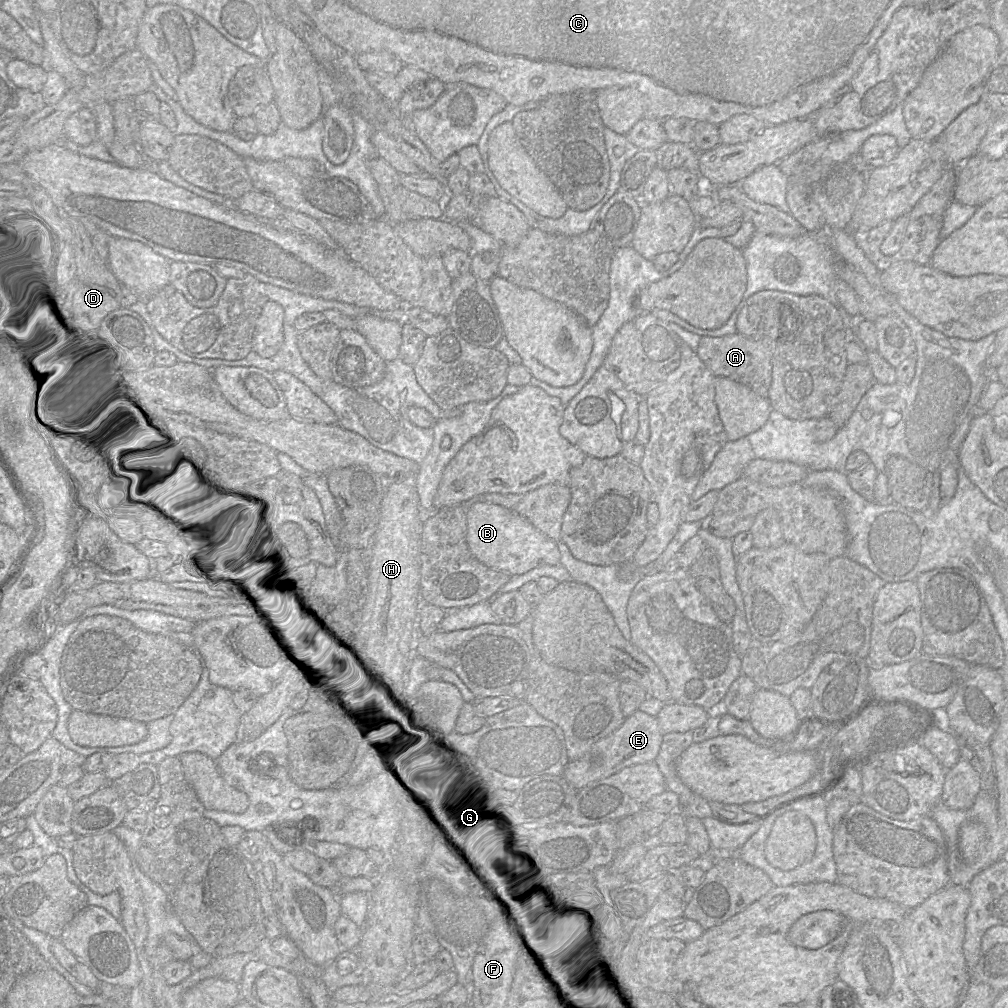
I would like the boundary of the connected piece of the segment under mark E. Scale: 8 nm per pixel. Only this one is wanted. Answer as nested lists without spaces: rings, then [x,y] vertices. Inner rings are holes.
[[[637,710],[625,718],[623,724],[611,735],[595,742],[580,759],[570,761],[562,776],[576,790],[588,784],[608,778],[624,768],[654,762],[661,747],[663,735],[655,716]]]

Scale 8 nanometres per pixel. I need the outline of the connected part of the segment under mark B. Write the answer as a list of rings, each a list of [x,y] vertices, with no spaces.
[[[475,502],[467,508],[466,516],[468,548],[484,565],[517,576],[541,565],[560,564],[557,542],[544,535],[519,514],[500,505]]]

